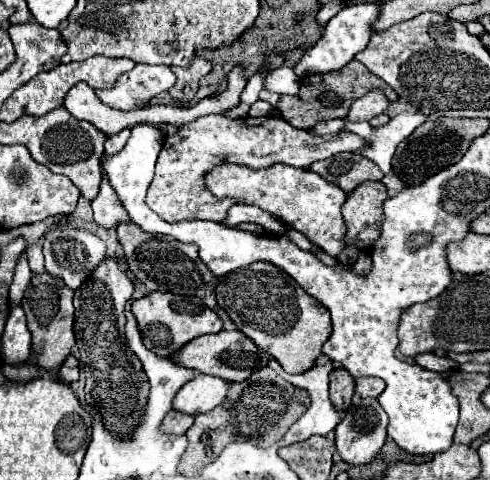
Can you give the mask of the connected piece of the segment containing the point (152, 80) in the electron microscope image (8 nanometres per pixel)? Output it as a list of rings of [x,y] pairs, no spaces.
[[[136,64],[134,70],[120,76],[116,88],[96,90],[100,100],[112,108],[134,110],[144,108],[152,96],[166,92],[174,86],[176,76],[170,66],[146,66]]]

